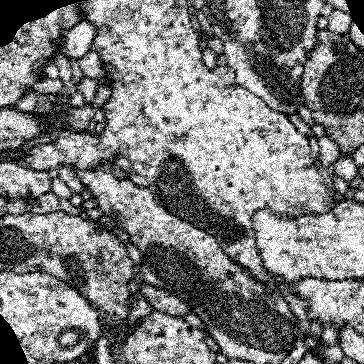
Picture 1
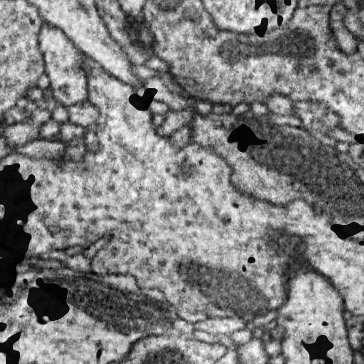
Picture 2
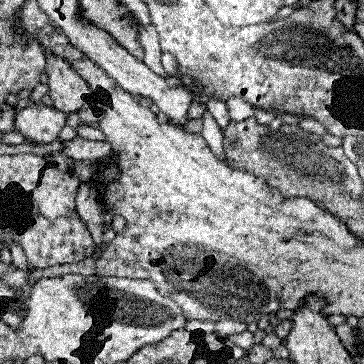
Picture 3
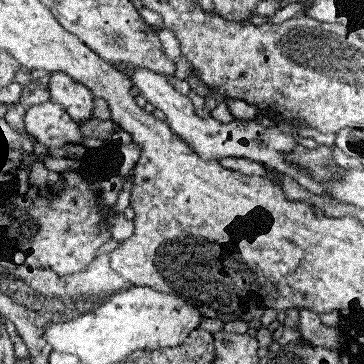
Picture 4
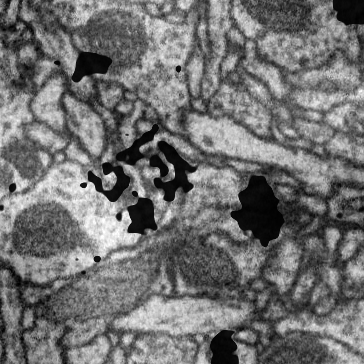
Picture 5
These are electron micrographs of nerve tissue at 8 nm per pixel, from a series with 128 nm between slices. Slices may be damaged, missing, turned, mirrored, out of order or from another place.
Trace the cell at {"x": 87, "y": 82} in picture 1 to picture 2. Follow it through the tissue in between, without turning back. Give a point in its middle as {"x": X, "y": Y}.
{"x": 68, "y": 132}

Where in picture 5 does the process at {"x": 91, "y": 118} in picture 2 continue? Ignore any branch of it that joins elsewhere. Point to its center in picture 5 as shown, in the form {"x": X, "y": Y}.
{"x": 109, "y": 95}

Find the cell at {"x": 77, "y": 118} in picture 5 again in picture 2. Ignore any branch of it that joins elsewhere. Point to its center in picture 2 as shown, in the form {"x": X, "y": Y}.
{"x": 64, "y": 62}

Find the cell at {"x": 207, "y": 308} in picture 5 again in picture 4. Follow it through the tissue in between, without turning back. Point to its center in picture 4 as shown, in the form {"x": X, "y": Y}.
{"x": 139, "y": 318}

